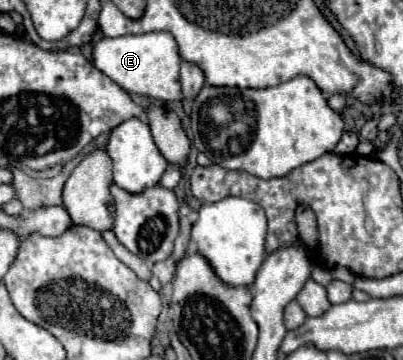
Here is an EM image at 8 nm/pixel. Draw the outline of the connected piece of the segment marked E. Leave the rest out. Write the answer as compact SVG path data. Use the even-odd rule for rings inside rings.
M143 33L143 35L123 35L123 37L103 37L93 45L91 63L95 69L105 73L119 87L131 95L147 95L153 101L175 101L181 99L179 89L179 65L181 57L177 53L175 39L171 33Z

